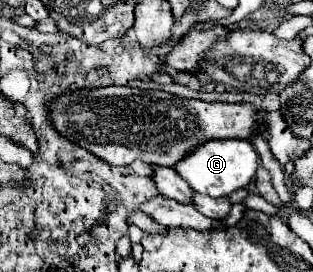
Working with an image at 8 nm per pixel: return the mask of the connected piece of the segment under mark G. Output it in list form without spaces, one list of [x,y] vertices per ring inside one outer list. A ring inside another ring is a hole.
[[[211,139],[189,151],[173,169],[191,185],[193,191],[209,197],[225,197],[241,187],[247,187],[257,171],[259,157],[253,145],[245,139]]]

